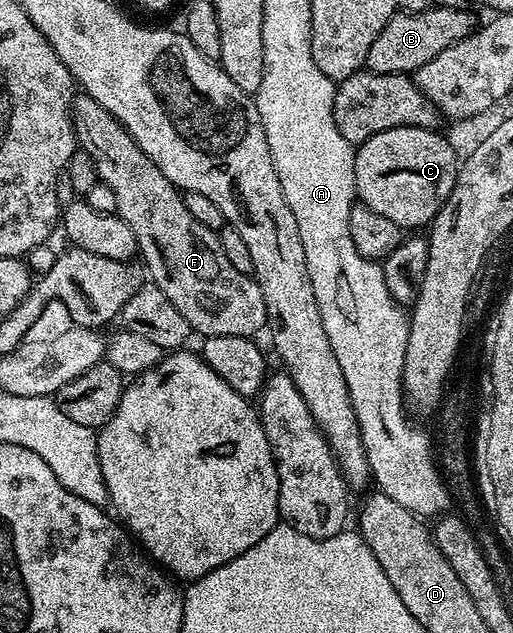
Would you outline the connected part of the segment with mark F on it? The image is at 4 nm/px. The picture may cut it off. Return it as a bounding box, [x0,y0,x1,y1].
[72,93,266,339]

